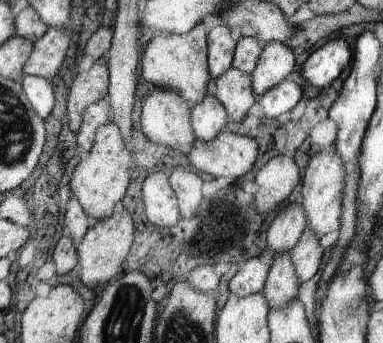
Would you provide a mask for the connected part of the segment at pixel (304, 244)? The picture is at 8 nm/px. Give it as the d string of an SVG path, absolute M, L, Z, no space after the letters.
M305 230L299 242L295 244L295 248L291 248L289 252L289 260L293 264L295 278L299 280L299 284L309 282L313 274L319 270L321 254L323 254L323 248L319 246L315 234L311 230Z

